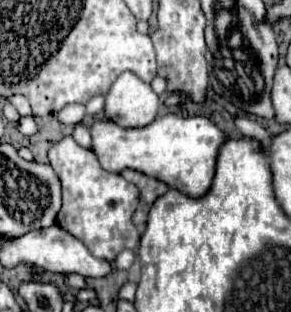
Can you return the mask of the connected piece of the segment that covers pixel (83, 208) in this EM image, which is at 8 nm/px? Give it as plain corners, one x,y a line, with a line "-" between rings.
65,137
49,151
49,163
63,185
63,207
57,215
57,225
77,237
95,257
113,261
119,251
139,247
141,233
131,217
139,203
139,189
117,173
105,171
91,149
83,149
73,137

